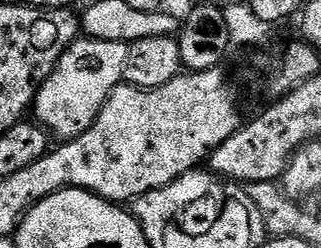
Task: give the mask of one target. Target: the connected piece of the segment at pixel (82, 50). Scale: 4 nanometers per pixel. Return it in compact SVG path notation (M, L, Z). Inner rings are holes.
M78 38L62 54L56 68L46 78L46 82L38 90L34 105L34 116L41 128L47 130L57 141L73 140L98 118L110 94L124 80L124 67L128 45L118 42L102 42Z

